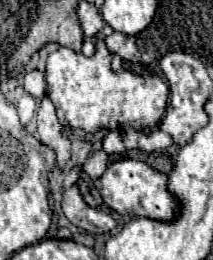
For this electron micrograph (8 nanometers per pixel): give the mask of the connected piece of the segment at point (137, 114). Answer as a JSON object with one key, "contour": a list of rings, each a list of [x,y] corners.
{"contour":[[[96,35],[96,53],[86,57],[68,47],[60,47],[46,61],[46,93],[56,107],[56,115],[60,125],[66,129],[76,127],[84,133],[92,135],[100,129],[116,129],[124,127],[144,131],[152,129],[160,123],[166,111],[168,101],[168,85],[160,75],[136,75],[128,69],[114,71],[110,65],[110,51],[104,43],[104,35]]]}

